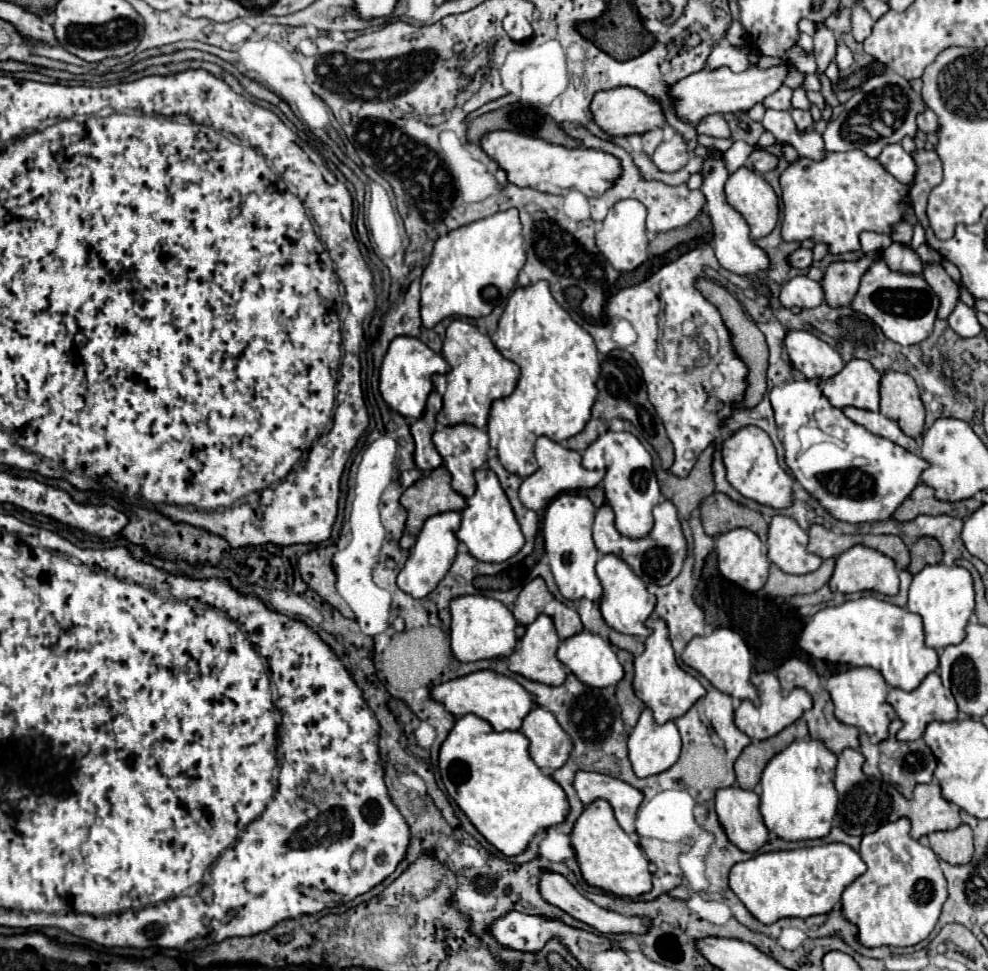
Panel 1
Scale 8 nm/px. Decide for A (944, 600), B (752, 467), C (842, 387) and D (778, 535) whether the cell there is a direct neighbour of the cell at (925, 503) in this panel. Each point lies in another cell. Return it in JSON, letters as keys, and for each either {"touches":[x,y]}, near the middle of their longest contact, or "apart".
{"A":"apart","B":"apart","C":"apart","D":"apart"}

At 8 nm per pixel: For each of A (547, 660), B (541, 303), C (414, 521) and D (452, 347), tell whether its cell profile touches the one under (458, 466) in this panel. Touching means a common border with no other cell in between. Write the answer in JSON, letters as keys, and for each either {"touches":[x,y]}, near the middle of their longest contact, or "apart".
{"A":"apart","B":{"touches":[488,439]},"C":{"touches":[451,484]},"D":{"touches":[460,423]}}

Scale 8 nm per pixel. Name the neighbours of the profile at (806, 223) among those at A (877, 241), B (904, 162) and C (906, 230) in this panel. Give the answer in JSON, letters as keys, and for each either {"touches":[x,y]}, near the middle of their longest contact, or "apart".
{"A":{"touches":[872,232]},"B":{"touches":[890,173]},"C":{"touches":[901,222]}}

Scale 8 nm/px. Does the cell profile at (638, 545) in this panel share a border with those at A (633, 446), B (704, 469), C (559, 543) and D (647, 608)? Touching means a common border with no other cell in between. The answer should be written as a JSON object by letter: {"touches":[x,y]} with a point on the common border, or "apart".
{"A":{"touches":[629,536]},"B":{"touches":[675,507]},"C":{"touches":[592,533]},"D":{"touches":[629,567]}}

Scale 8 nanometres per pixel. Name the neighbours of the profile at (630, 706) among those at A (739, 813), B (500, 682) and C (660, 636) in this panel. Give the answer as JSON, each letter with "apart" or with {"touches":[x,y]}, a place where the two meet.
{"A":"apart","B":"apart","C":{"touches":[632,685]}}

